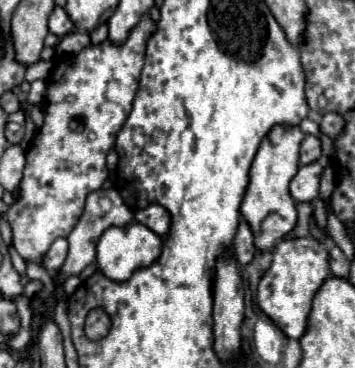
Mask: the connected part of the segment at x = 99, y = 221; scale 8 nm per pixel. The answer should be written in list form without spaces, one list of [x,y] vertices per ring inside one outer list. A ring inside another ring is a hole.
[[[100,189],[100,191],[90,193],[88,199],[86,199],[86,207],[84,207],[84,213],[82,213],[80,221],[76,223],[76,227],[74,227],[72,233],[68,235],[70,249],[68,249],[68,257],[66,257],[64,265],[60,267],[58,281],[66,279],[68,275],[78,275],[86,265],[90,265],[90,263],[94,261],[94,257],[96,257],[96,241],[100,239],[100,235],[104,233],[104,229],[108,229],[108,227],[112,227],[112,225],[124,227],[124,225],[128,225],[132,219],[134,219],[134,213],[124,205],[124,201],[120,199],[120,193],[118,193],[116,189],[108,189],[108,191]],[[102,197],[108,197],[108,199],[112,201],[112,209],[110,209],[110,211],[102,211],[102,209],[100,209],[100,203],[98,203],[98,201],[100,201]]]

